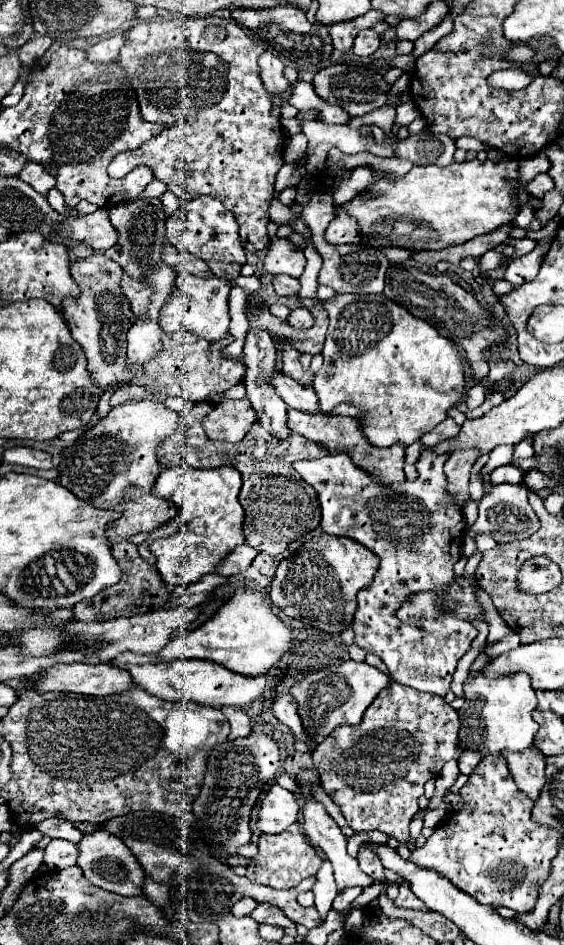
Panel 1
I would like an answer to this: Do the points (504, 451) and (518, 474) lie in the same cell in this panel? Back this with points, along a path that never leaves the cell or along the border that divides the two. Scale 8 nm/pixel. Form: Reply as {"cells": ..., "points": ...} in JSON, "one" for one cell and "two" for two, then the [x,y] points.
{"cells":"two","points":[[493,485],[493,483],[491,482],[492,471],[494,471],[494,469],[497,469],[498,467],[501,467],[502,465],[510,464],[512,462]]}

